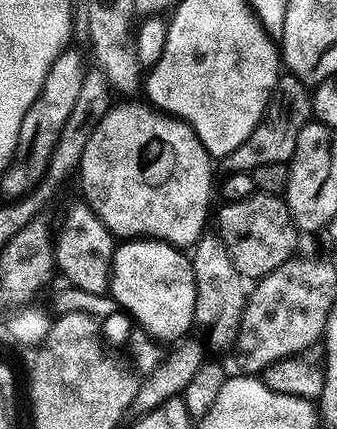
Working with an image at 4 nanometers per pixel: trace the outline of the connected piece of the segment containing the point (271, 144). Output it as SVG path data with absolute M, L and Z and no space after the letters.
M285 72L278 77L273 97L269 99L269 106L265 115L259 120L255 132L235 148L223 159L224 169L228 173L252 172L259 168L259 164L275 164L276 162L288 163L295 152L295 140L299 140L299 132L313 118L313 96L310 87L300 82L295 75Z

